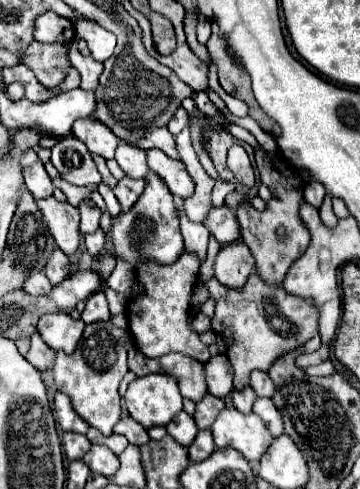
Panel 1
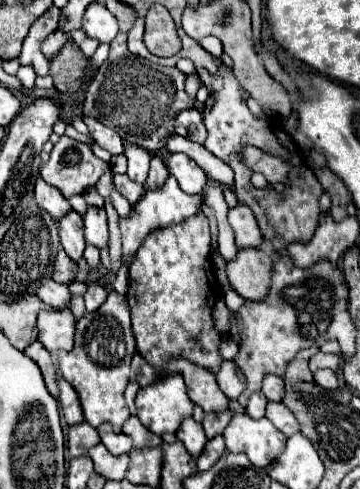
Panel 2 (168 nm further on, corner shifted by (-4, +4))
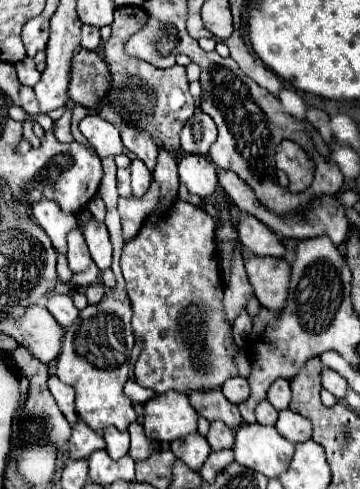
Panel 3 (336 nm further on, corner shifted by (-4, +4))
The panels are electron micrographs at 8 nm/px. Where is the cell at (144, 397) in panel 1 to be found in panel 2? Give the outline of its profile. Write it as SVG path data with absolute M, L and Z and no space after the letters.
M165 376L163 380L141 388L135 398L137 418L153 434L175 434L185 418L193 414L193 402L187 396L181 376Z

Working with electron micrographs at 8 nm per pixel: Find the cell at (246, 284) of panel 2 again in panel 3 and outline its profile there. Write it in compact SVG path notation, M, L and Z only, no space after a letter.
M247 256L245 270L249 284L261 306L267 310L279 310L285 306L287 288L289 288L289 264L283 258L271 256Z

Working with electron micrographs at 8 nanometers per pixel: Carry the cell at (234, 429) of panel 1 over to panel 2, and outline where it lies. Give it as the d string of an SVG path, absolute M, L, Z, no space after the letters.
M239 412L231 418L223 438L229 452L247 454L251 464L259 468L271 466L287 442L287 436L279 432L267 418L253 420L245 412Z

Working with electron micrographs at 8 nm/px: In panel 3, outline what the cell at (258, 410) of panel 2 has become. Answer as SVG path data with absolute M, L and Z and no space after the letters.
M261 400L261 404L257 404L255 408L255 416L259 424L275 424L277 410L269 404L269 400Z

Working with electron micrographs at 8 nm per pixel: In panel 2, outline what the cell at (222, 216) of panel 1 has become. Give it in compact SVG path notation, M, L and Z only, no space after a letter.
M239 204L229 210L229 224L235 232L237 248L261 248L263 234L249 206Z

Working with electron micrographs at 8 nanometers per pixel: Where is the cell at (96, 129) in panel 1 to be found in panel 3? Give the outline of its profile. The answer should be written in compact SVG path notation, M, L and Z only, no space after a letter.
M85 116L79 124L79 130L83 132L83 136L87 138L87 142L95 148L95 152L101 158L109 158L109 156L117 156L123 154L123 142L119 136L119 130L105 122L99 116Z

